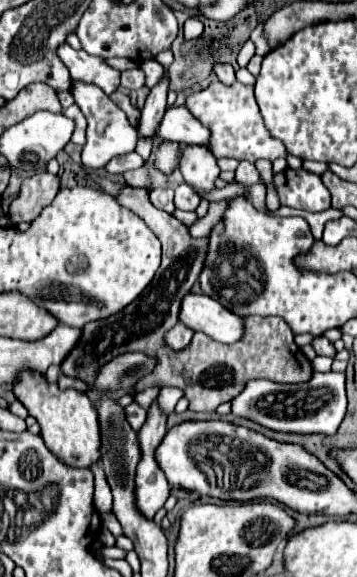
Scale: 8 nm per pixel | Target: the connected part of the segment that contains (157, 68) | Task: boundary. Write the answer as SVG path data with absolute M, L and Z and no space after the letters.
M149 59L149 61L141 63L141 69L143 69L145 75L147 75L147 87L153 87L153 85L159 81L161 73L163 73L163 65L157 63L155 59Z

